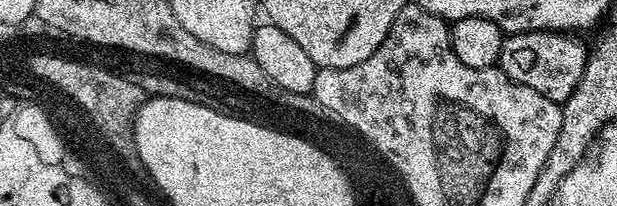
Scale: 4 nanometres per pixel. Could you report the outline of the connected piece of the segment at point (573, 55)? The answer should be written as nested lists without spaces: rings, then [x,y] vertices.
[[[521,31],[507,36],[500,50],[500,70],[504,71],[514,81],[522,85],[530,85],[530,89],[542,93],[542,97],[550,97],[550,101],[561,105],[574,93],[574,89],[580,84],[580,78],[584,76],[584,67],[588,64],[589,48],[584,48],[583,38],[563,31]]]

